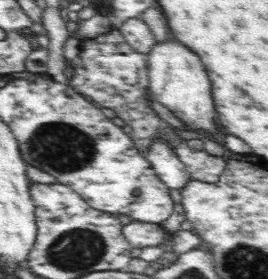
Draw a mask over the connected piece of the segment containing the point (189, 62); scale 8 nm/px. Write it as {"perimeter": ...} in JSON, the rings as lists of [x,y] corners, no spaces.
{"perimeter":[[[166,40],[158,42],[146,54],[147,71],[149,76],[149,92],[154,101],[168,108],[179,120],[185,122],[189,128],[198,133],[212,133],[214,138],[221,141],[214,122],[214,104],[210,96],[210,80],[202,60],[184,44]]]}

